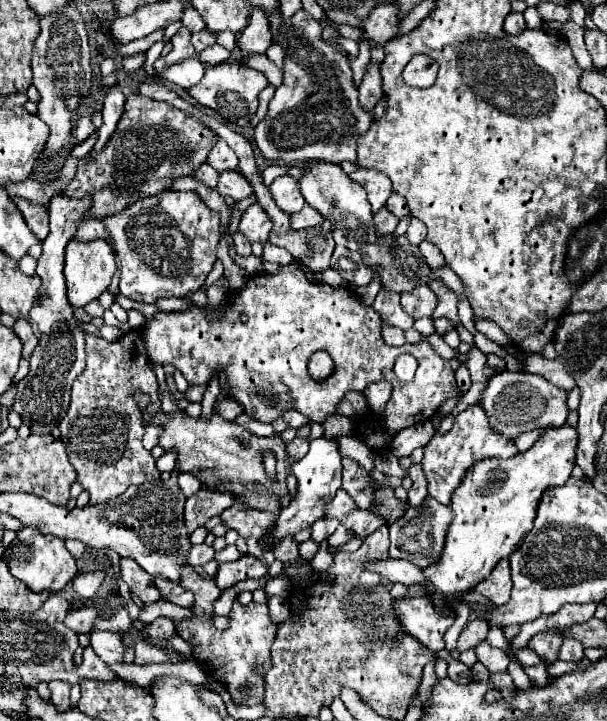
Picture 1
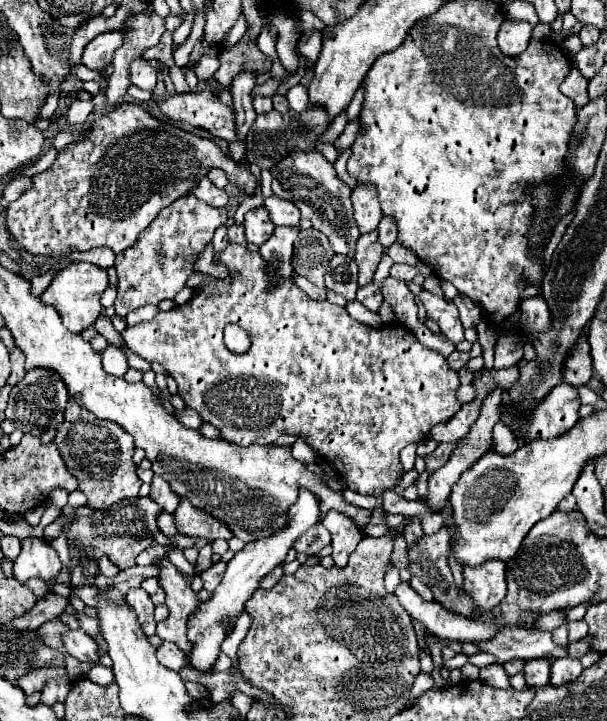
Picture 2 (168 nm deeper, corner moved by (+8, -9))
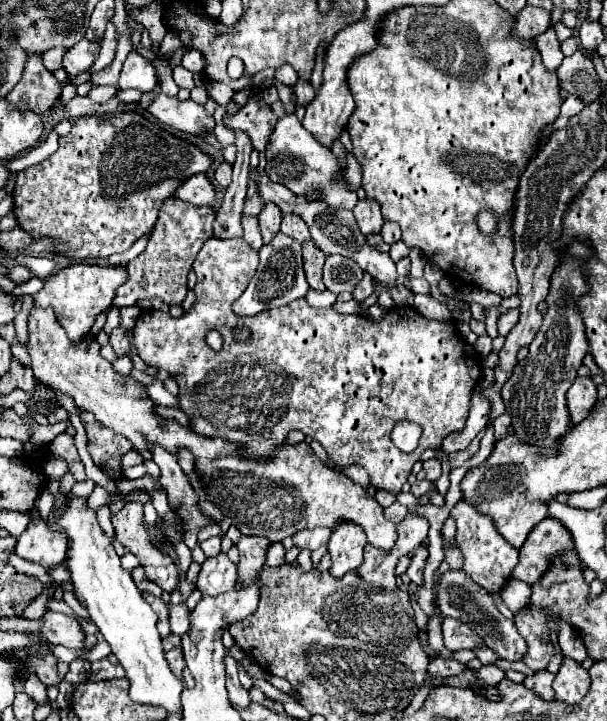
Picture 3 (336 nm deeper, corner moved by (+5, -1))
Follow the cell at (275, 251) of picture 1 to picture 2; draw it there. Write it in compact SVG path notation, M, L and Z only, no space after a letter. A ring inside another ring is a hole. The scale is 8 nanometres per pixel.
M295 273L295 277L293 277L293 281L295 281L295 285L299 285L311 299L325 299L325 289L319 289L319 287L315 287L311 281L307 281L307 279L303 279L301 275L297 275Z

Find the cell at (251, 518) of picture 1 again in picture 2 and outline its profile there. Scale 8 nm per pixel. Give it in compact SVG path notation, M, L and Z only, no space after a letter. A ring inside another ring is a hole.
M181 499L177 511L175 511L175 525L179 533L183 535L195 535L195 537L205 537L209 541L213 539L231 539L233 531L219 519L207 515L205 511L199 511L185 499Z

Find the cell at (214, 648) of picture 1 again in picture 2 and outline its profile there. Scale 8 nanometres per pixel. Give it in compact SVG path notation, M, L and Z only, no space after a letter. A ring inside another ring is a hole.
M161 559L157 565L161 567L161 575L157 579L165 589L165 605L169 607L169 617L157 623L157 635L163 641L173 641L181 651L189 653L193 645L187 639L187 625L195 607L199 607L199 597L173 563Z

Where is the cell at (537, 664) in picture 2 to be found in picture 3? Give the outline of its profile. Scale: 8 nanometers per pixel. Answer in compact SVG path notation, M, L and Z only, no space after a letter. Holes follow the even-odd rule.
M538 671L534 677L528 677L524 681L524 685L528 689L532 689L534 693L538 693L538 697L550 701L554 699L554 689L552 689L552 681L554 681L554 675L548 673L548 671Z

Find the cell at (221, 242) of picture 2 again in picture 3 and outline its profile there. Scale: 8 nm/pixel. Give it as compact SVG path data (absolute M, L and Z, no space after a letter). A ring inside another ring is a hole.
M240 131L236 133L236 149L238 157L234 163L234 175L232 175L232 185L226 189L224 199L220 209L216 211L216 221L214 221L214 237L218 239L232 239L232 237L242 237L242 209L244 209L244 197L246 197L246 185L248 185L248 173L250 173L250 151L252 143L248 135L242 135Z

